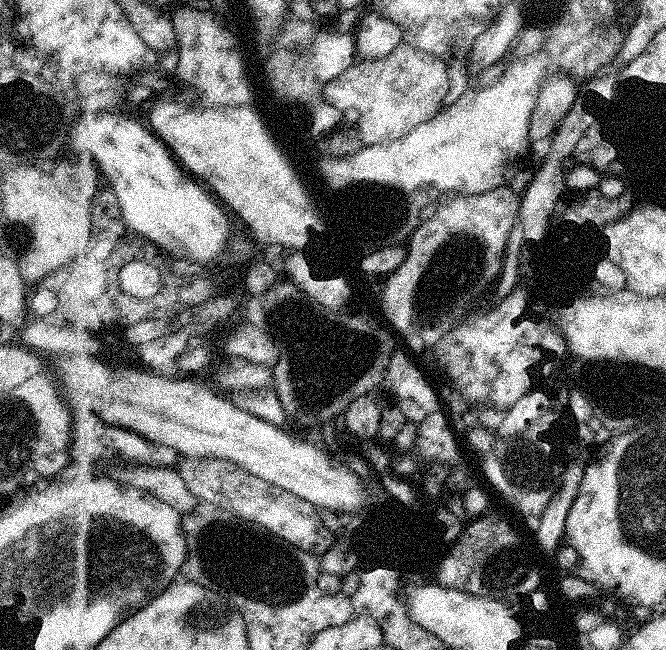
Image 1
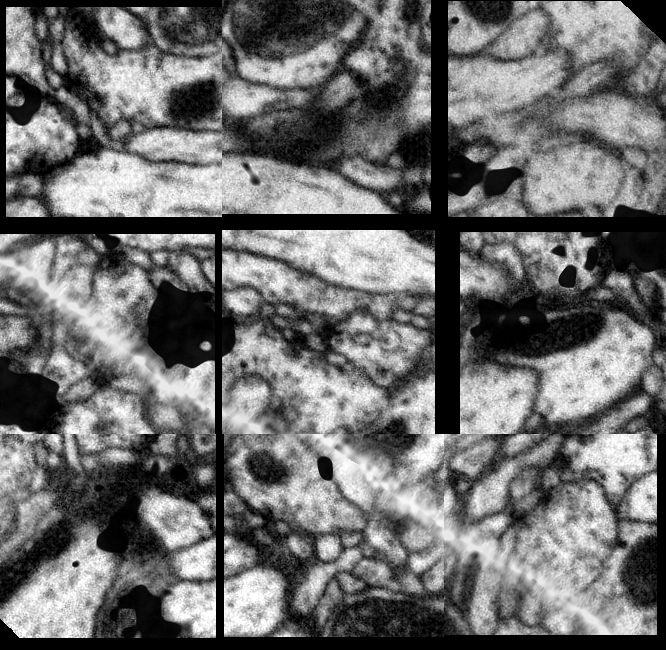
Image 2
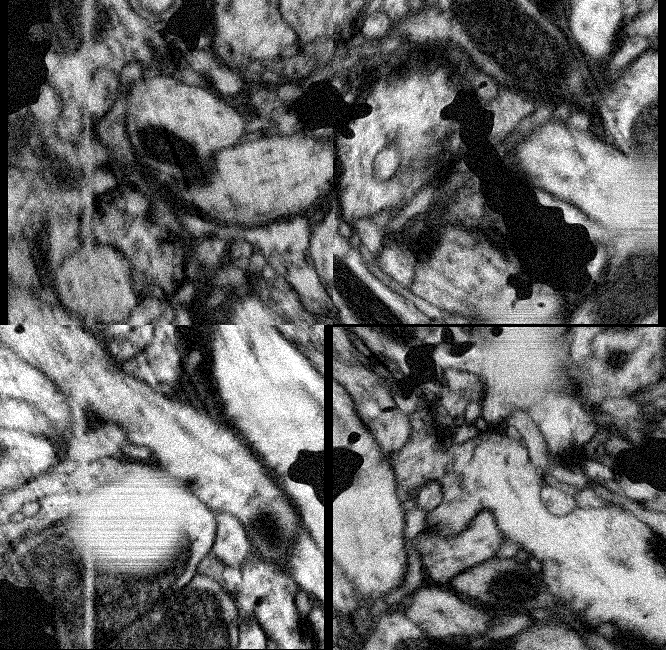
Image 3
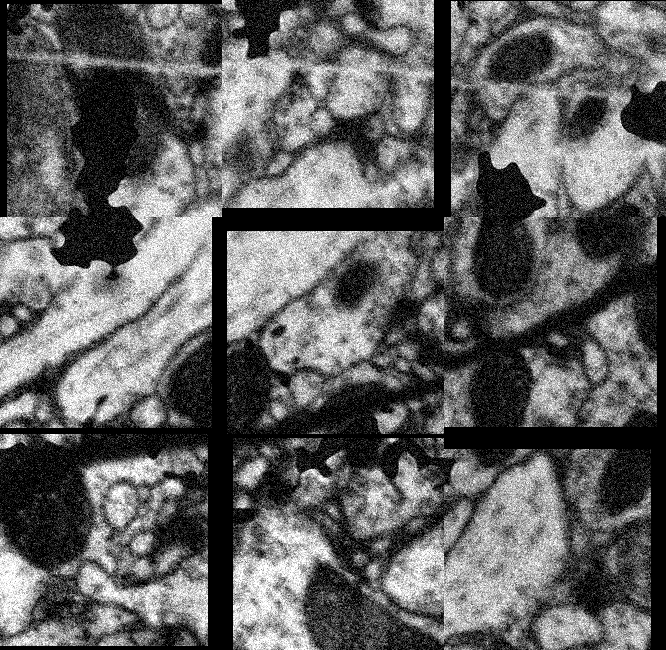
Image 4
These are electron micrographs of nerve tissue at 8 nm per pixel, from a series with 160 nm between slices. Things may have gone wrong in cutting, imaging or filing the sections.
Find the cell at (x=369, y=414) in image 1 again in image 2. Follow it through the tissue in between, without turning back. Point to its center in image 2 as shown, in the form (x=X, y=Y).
(x=244, y=302)

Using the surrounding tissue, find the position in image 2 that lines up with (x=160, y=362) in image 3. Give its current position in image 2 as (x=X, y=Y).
(x=416, y=174)

